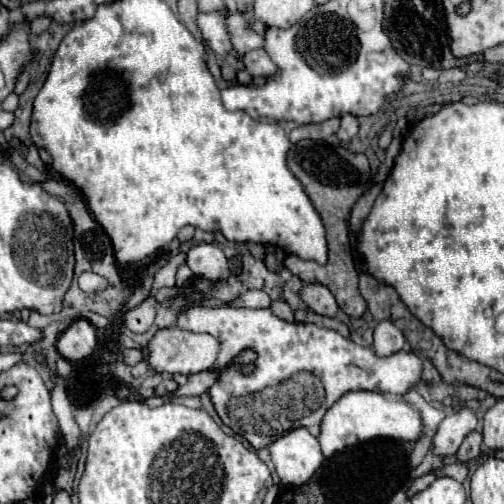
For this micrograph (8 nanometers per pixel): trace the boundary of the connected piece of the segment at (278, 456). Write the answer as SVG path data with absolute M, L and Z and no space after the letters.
M296 428L268 446L282 486L302 486L320 468L324 456L318 438L306 428Z

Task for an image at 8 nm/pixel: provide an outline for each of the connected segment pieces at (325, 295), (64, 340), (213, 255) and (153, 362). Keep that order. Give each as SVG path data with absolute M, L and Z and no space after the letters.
M308 284L308 286L304 286L300 296L306 302L306 306L310 310L314 310L316 314L334 318L334 314L338 312L338 304L336 304L332 292L326 286L322 286L322 284Z
M80 318L58 338L56 346L66 360L84 360L96 346L96 330L88 320Z
M196 244L188 252L186 264L190 266L190 270L196 276L202 276L202 278L208 278L214 282L228 280L228 276L230 276L228 260L216 244Z
M178 326L158 330L144 348L148 366L158 374L196 374L212 368L218 354L218 340L210 334L192 334Z

